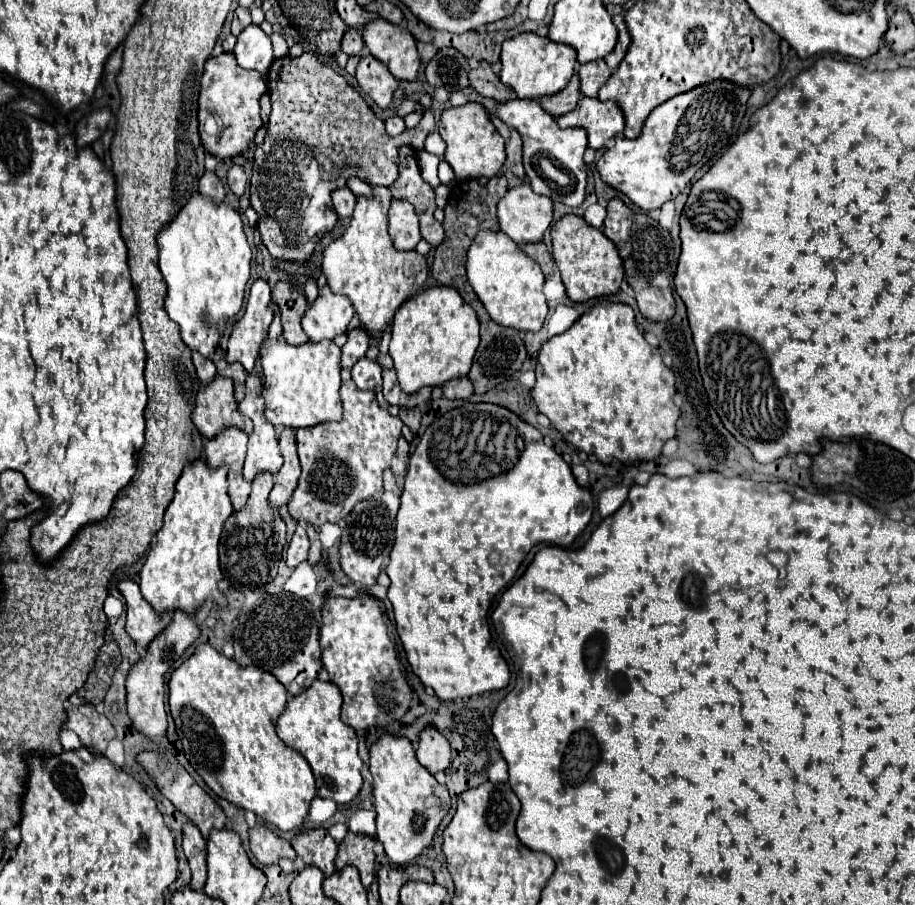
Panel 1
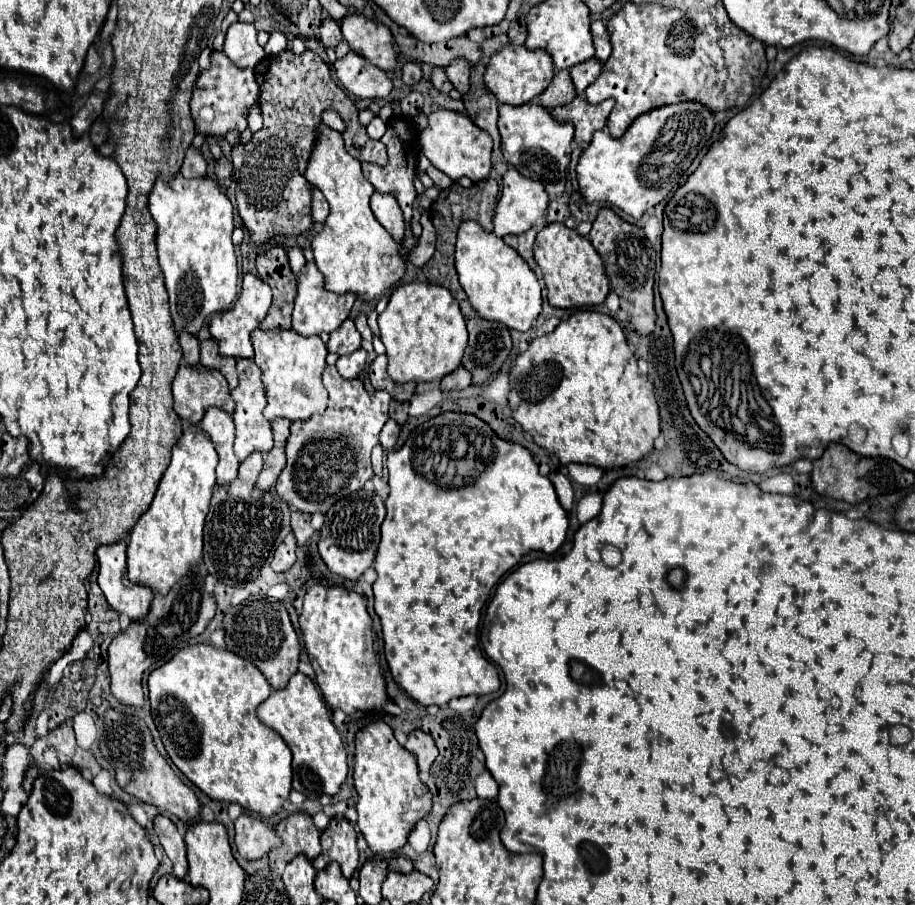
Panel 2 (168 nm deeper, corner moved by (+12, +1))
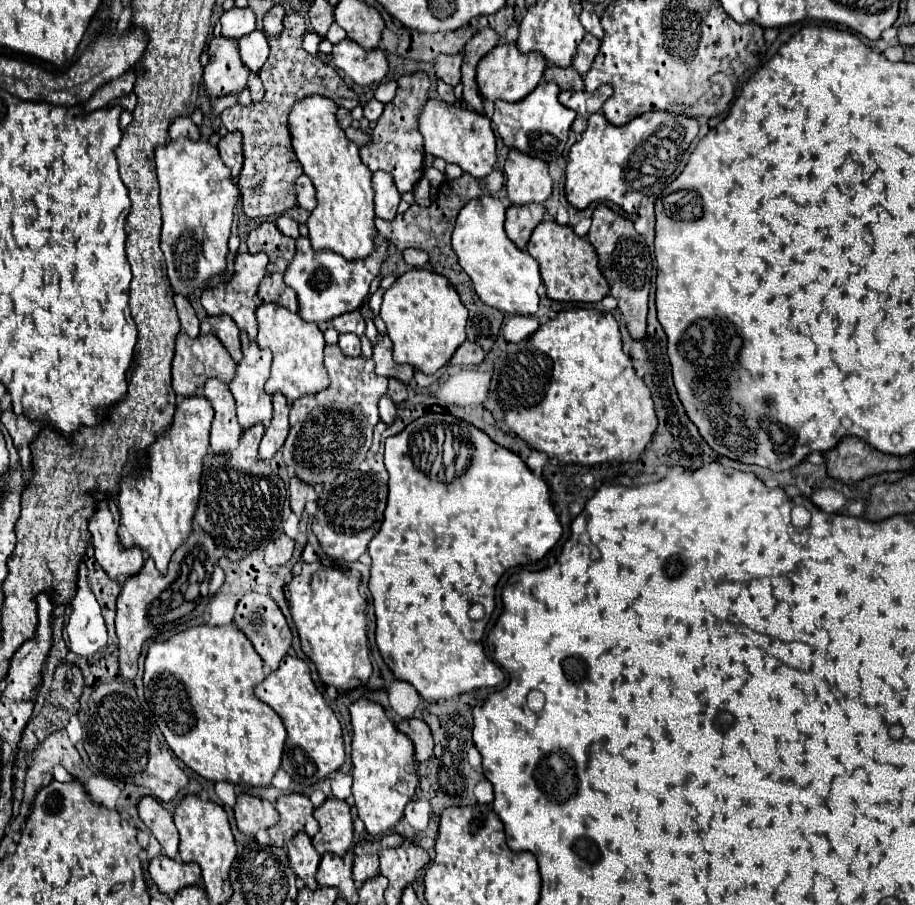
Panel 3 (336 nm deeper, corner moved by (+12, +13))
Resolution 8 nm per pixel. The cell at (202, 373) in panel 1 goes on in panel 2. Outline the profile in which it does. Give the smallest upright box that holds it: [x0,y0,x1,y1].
[178,333,200,365]

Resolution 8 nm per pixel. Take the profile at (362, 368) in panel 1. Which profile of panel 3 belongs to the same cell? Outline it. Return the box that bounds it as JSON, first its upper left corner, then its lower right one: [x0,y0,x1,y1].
[338,333,360,357]

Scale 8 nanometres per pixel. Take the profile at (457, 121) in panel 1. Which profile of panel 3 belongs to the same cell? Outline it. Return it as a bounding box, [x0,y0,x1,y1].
[418,99,496,179]

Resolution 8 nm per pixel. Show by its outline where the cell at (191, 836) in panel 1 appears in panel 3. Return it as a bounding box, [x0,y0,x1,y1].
[136,795,180,857]

